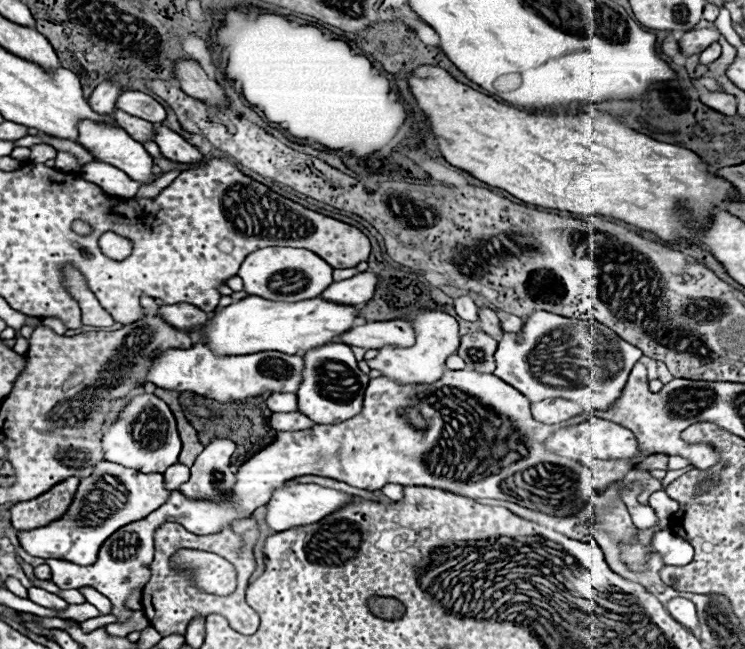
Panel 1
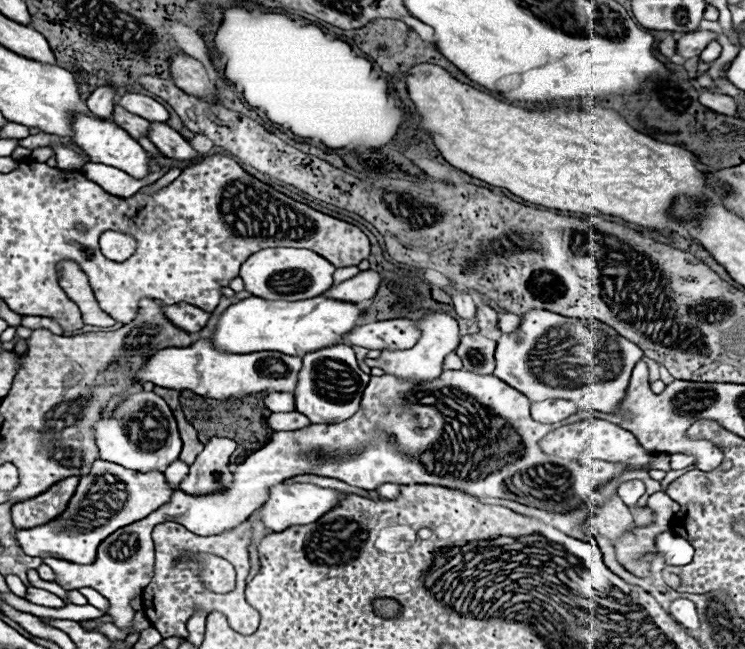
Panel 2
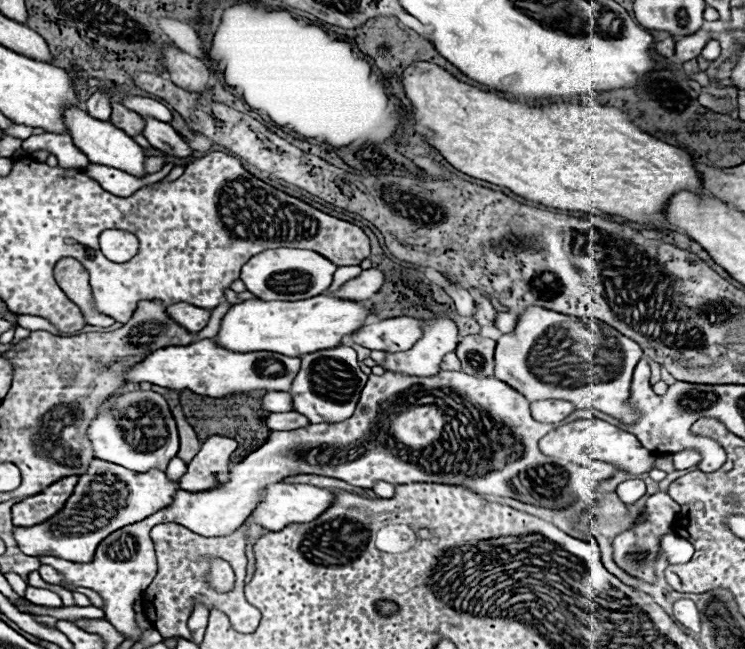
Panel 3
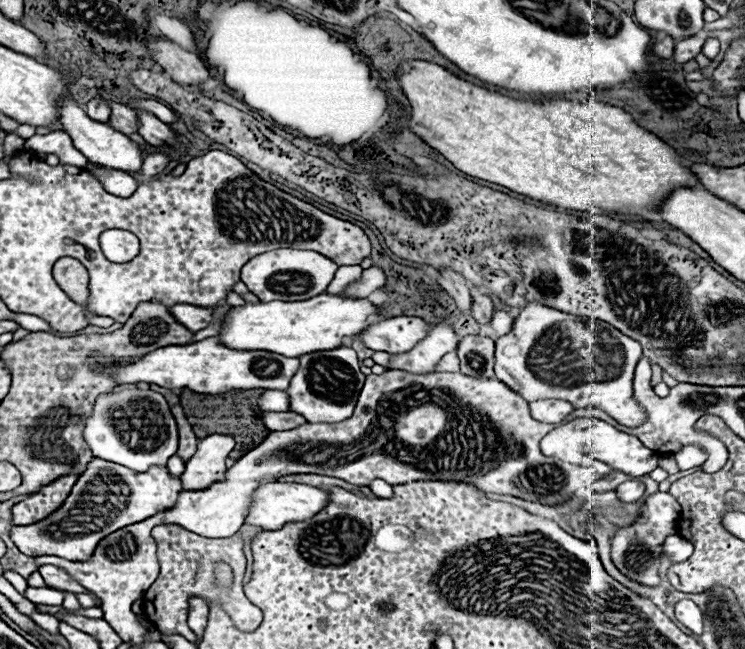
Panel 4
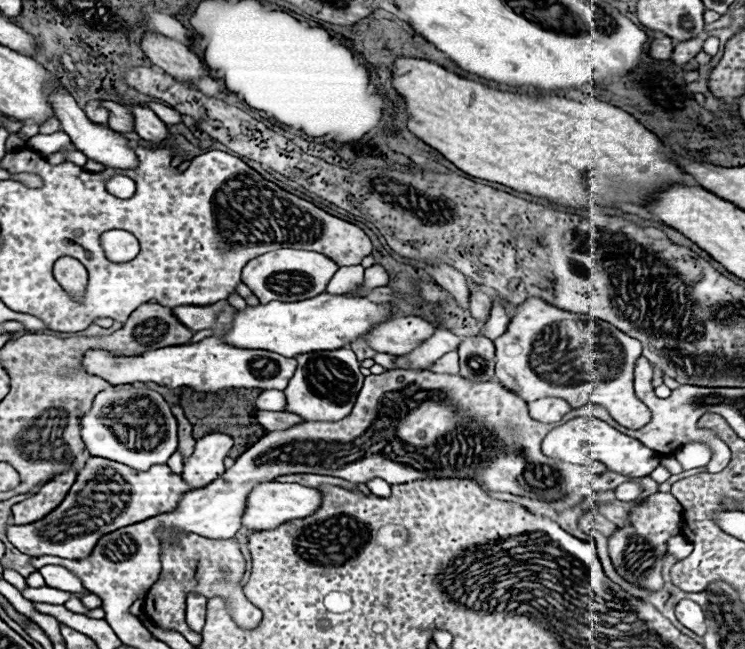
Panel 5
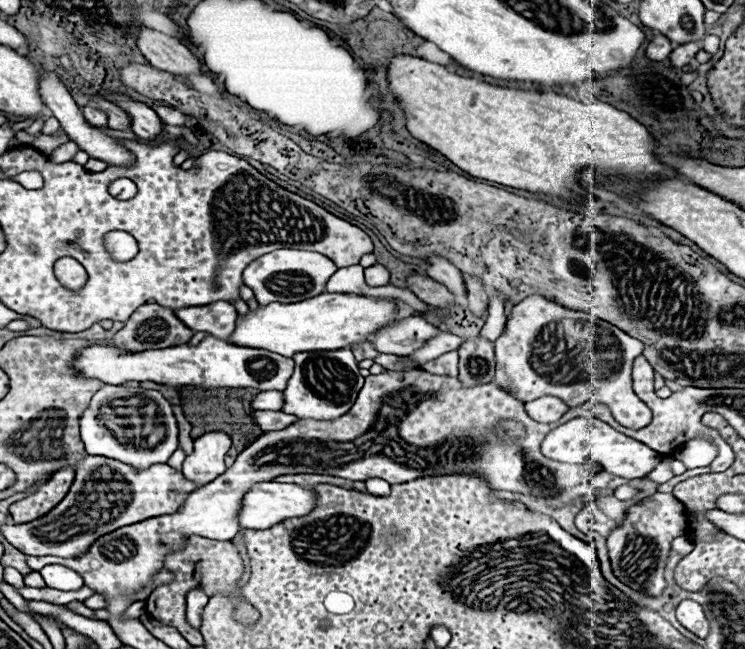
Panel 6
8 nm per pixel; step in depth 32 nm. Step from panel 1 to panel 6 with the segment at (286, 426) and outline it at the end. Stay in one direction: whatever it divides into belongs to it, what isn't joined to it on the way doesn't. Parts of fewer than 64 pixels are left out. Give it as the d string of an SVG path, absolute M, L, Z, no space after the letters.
M254 412L254 420L256 424L264 430L264 432L270 432L270 430L284 430L288 428L290 424L298 422L296 416L290 416L290 414L284 414L284 412Z

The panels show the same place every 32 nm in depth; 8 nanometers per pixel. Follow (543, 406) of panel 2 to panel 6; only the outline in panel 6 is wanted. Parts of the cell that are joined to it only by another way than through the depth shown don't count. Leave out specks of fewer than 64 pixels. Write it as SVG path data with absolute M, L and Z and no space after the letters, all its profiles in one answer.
M544 396L538 400L526 402L526 410L528 410L530 418L534 418L538 422L558 422L570 410L570 406L566 406L560 398Z

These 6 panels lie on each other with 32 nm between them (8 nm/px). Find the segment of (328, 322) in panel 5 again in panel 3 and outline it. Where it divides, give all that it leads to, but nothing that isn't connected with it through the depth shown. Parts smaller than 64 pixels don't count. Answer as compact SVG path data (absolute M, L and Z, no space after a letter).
M314 296L308 300L244 300L230 306L230 310L220 320L220 330L214 336L216 344L232 352L278 352L284 356L304 356L316 350L334 348L342 342L344 336L350 336L364 326L370 316L368 302L338 300L334 296Z

